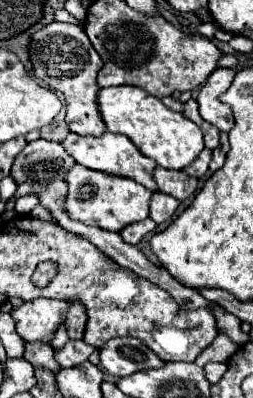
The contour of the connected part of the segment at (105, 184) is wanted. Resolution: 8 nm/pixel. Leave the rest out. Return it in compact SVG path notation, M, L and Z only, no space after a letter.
M75 164L69 174L67 174L67 184L69 184L69 194L67 194L67 206L65 210L69 216L75 220L89 224L89 226L99 226L111 232L119 232L121 228L145 220L149 216L149 202L153 192L139 182L123 176L111 176L99 170L85 168L81 164Z

